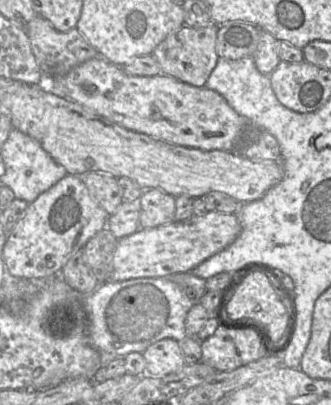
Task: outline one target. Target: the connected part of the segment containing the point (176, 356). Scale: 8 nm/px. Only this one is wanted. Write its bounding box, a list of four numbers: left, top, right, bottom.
[142,338,186,377]

